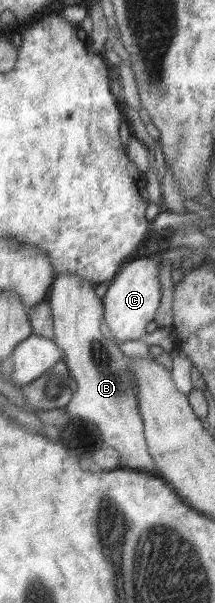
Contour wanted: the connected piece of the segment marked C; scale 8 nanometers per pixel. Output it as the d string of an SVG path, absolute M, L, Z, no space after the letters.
M142 258L132 262L126 270L112 282L106 297L106 319L110 332L122 342L144 340L148 336L148 326L156 320L158 308L162 306L162 282L160 282L160 262L152 258Z

